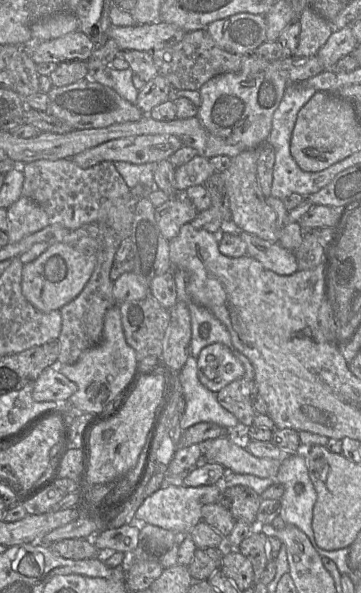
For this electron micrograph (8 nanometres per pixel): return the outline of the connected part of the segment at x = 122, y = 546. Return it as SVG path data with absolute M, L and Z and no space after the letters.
M128 524L119 528L104 528L91 540L99 550L131 553L140 545L140 530L135 525Z

